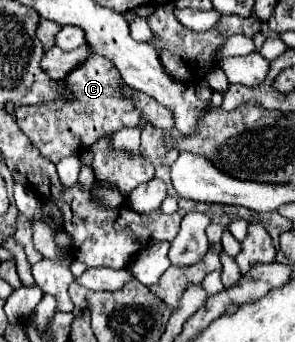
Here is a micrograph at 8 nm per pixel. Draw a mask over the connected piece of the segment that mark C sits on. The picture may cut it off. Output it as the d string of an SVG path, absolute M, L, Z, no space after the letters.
M90 53L82 66L68 74L66 84L70 96L66 96L64 100L48 106L22 106L16 110L20 130L52 162L58 162L72 154L80 154L80 150L90 148L102 134L140 124L138 108L134 106L134 102L130 102L130 98L122 94L126 84L122 84L118 70L109 59Z

